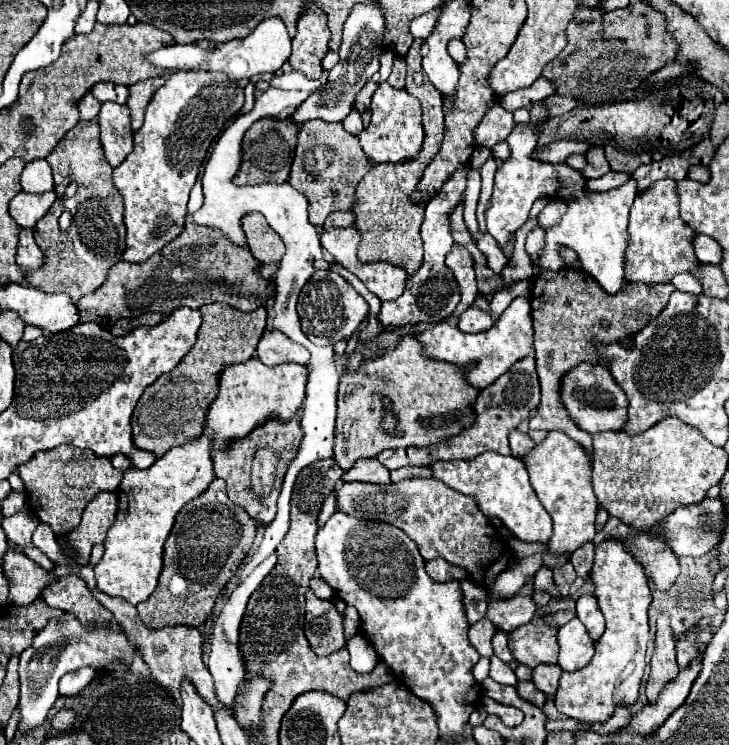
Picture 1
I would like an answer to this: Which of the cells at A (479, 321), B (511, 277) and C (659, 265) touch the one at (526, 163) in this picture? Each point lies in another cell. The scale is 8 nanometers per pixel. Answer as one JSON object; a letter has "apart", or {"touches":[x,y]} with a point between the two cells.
{"A":"apart","B":{"touches":[522,225]},"C":{"touches":[628,237]}}

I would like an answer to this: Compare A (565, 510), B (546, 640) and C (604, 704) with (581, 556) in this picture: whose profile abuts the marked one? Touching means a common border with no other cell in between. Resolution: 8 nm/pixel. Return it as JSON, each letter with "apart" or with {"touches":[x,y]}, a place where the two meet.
{"A":{"touches":[581,545]},"B":"apart","C":{"touches":[593,561]}}

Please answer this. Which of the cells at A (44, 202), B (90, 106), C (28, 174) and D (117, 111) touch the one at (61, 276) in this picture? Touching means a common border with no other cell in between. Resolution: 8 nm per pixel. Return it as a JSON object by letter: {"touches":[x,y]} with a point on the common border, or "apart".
{"A":{"touches":[48,210]},"B":{"touches":[87,119]},"C":{"touches":[51,172]},"D":{"touches":[101,144]}}

